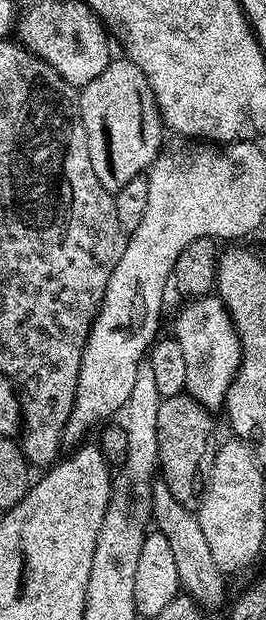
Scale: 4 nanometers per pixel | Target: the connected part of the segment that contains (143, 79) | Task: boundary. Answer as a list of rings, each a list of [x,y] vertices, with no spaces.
[[[112,59],[105,71],[93,83],[82,86],[78,94],[81,123],[89,143],[89,163],[93,163],[97,179],[101,179],[101,187],[114,195],[125,183],[146,174],[155,162],[155,156],[165,144],[163,117],[147,76],[126,59]]]

